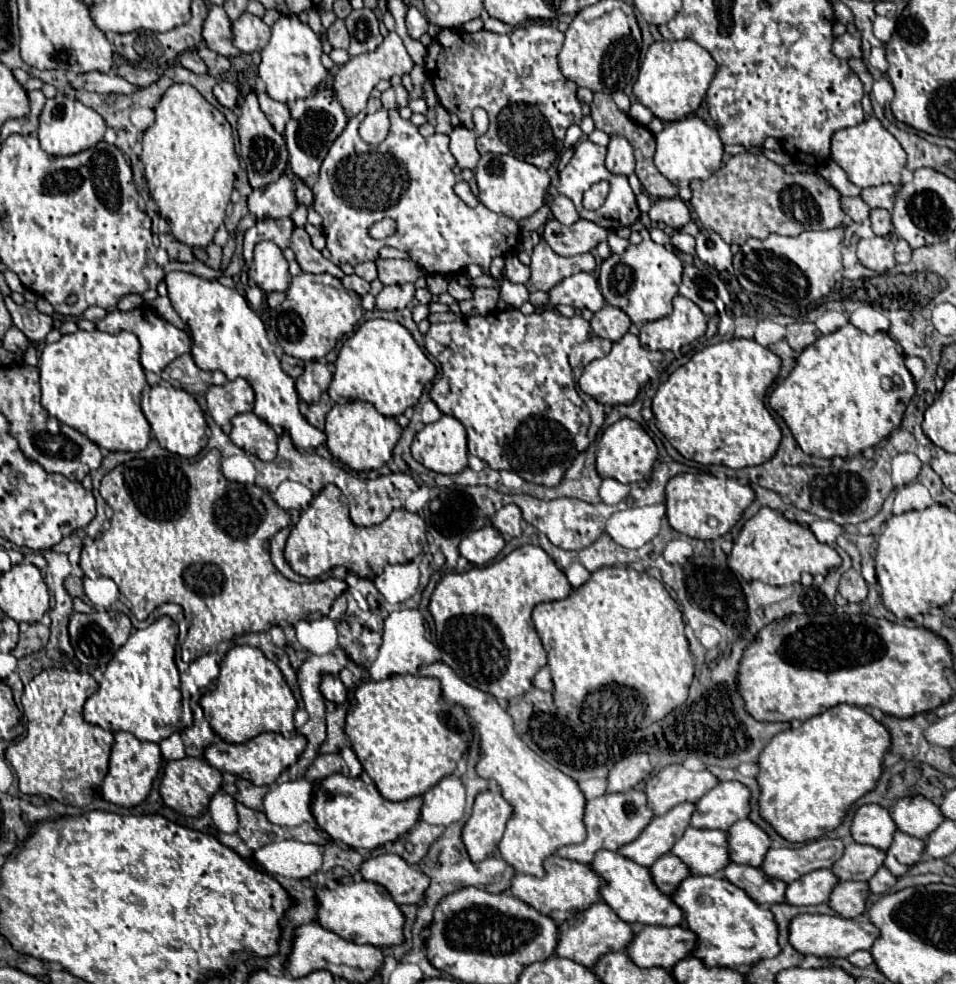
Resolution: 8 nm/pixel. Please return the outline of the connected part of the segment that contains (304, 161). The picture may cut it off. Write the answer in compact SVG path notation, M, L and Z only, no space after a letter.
M321 85L319 91L315 91L315 95L295 101L293 105L289 105L289 109L291 109L291 119L285 131L285 141L289 149L289 165L291 165L293 175L299 181L313 187L319 177L321 161L325 159L331 143L339 137L339 133L347 125L347 117L343 115L343 109L339 107L339 103L335 103L335 91L327 89L325 85Z

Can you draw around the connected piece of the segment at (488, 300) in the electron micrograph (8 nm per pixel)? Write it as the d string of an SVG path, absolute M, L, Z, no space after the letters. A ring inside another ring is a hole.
M475 287L473 297L469 301L461 301L461 313L463 315L487 315L493 309L497 309L499 301L499 289L487 289L487 287Z

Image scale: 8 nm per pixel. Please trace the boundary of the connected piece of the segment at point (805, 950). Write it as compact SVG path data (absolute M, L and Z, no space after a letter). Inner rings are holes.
M797 915L789 925L789 943L801 955L815 957L849 957L859 949L871 949L871 943L879 937L879 931L869 921L851 921L839 915Z

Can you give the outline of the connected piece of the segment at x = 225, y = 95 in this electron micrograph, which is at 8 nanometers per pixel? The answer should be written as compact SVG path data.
M221 81L213 87L213 95L217 97L219 105L231 109L231 111L237 111L237 97L239 97L239 89L233 85L233 83L227 83L227 81Z

